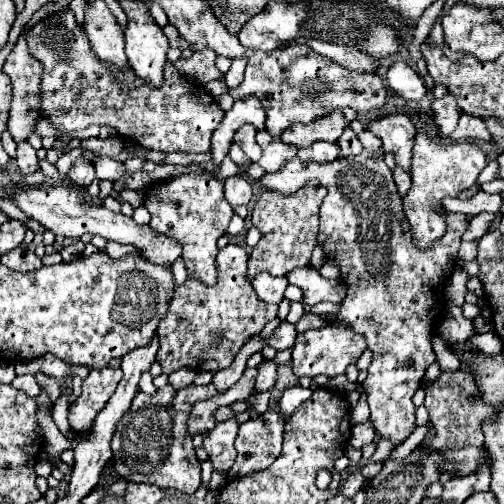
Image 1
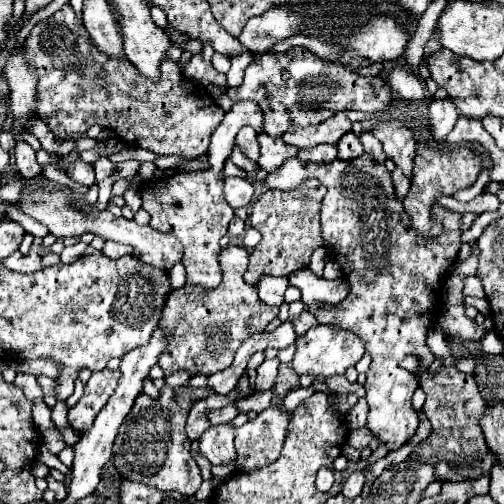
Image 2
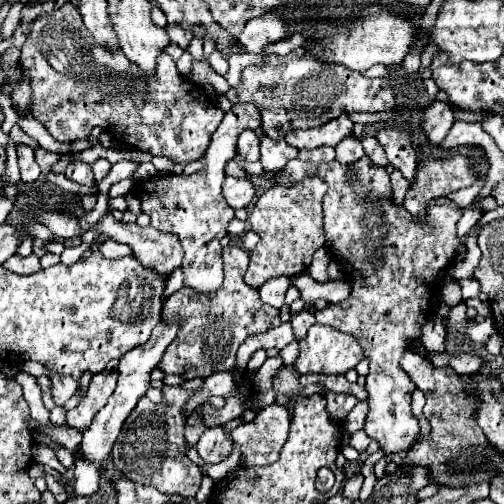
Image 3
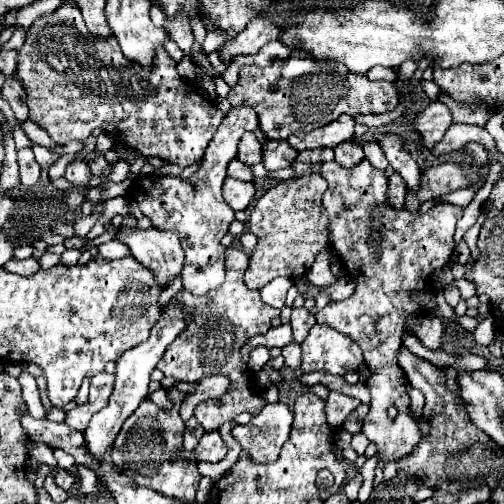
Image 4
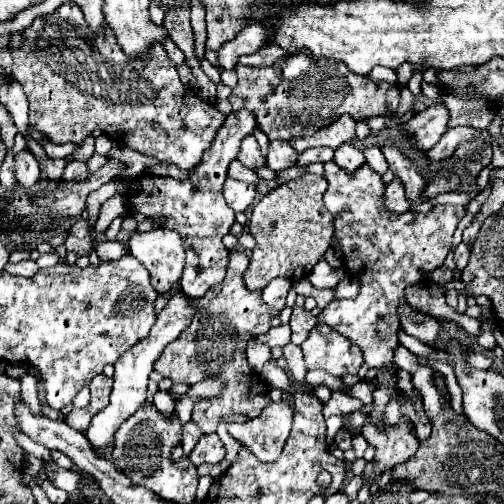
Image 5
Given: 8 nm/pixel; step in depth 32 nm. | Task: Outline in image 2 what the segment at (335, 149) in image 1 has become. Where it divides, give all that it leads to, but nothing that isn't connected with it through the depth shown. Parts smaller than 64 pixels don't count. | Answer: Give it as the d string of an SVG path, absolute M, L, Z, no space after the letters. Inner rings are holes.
M318 144L314 148L302 148L298 150L300 160L310 160L310 162L332 162L336 160L338 148L332 144Z

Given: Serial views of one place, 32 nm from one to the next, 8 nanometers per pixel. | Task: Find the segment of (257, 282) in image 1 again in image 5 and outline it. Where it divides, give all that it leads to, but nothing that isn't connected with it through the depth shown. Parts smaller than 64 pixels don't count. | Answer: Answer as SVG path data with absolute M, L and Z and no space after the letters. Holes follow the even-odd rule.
M276 278L272 280L264 290L262 290L262 300L276 308L276 310L282 310L286 306L286 294L290 290L292 282L290 280L284 280L284 278Z

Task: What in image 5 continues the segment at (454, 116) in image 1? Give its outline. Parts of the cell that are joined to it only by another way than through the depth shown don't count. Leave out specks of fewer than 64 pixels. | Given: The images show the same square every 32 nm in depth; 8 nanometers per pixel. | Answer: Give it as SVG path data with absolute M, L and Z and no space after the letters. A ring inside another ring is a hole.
M432 104L424 112L418 112L408 124L406 130L414 134L416 146L420 150L430 150L442 134L448 130L450 122L450 112L444 104Z

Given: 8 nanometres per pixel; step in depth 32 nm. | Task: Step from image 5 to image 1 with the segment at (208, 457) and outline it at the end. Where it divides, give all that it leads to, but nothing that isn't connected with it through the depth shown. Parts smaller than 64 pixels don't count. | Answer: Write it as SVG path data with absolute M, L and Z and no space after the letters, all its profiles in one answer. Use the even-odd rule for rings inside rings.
M236 416L218 422L214 430L210 430L210 434L204 438L204 448L214 464L214 472L212 472L212 480L210 486L212 488L224 488L226 486L226 472L232 468L234 458L236 458L236 448L234 448L234 436L238 432L238 420Z

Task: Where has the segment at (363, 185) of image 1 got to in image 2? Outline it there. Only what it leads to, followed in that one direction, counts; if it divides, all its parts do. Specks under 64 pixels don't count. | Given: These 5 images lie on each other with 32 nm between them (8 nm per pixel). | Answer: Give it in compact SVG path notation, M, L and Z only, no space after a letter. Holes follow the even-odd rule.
M360 156L350 162L334 160L330 164L290 158L278 172L268 174L264 184L272 190L292 190L292 180L308 178L316 178L328 188L320 210L322 240L328 256L340 264L342 276L350 284L350 294L338 304L338 312L322 312L320 322L350 330L364 340L366 352L372 356L364 382L370 406L366 426L374 436L386 442L390 450L396 450L418 428L418 416L412 408L418 374L408 372L400 362L408 354L418 356L422 370L434 362L426 338L442 308L442 282L460 250L462 214L435 204L432 216L444 224L444 232L440 240L432 244L416 244L416 232L412 232L402 202L396 198L390 172L382 162L370 156Z

